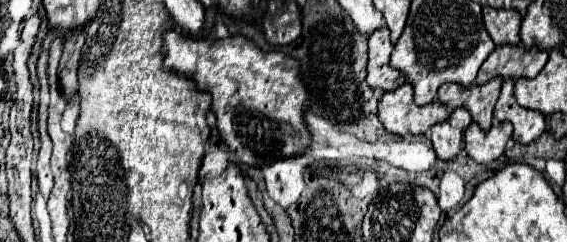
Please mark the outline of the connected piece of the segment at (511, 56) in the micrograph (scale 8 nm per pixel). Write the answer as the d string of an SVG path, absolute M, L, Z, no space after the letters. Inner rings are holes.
M498 45L490 57L482 63L476 77L476 85L484 85L494 77L520 79L536 77L548 61L546 51L528 51L516 45Z

